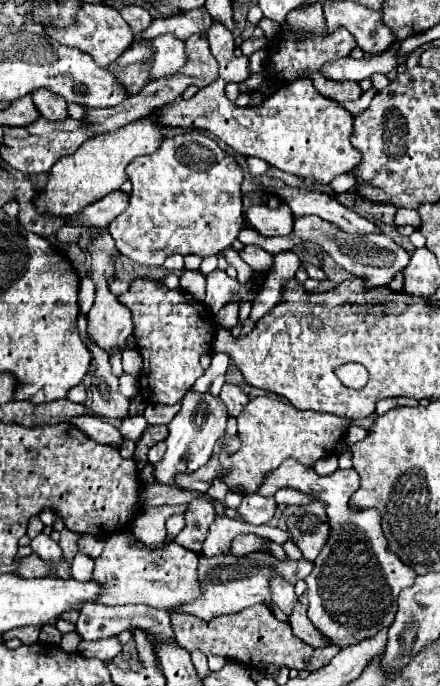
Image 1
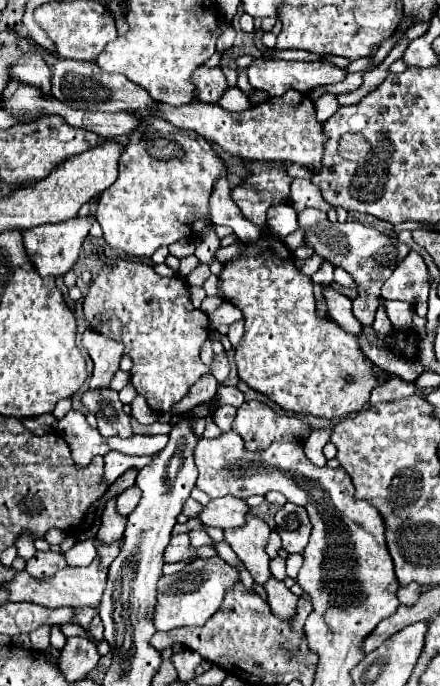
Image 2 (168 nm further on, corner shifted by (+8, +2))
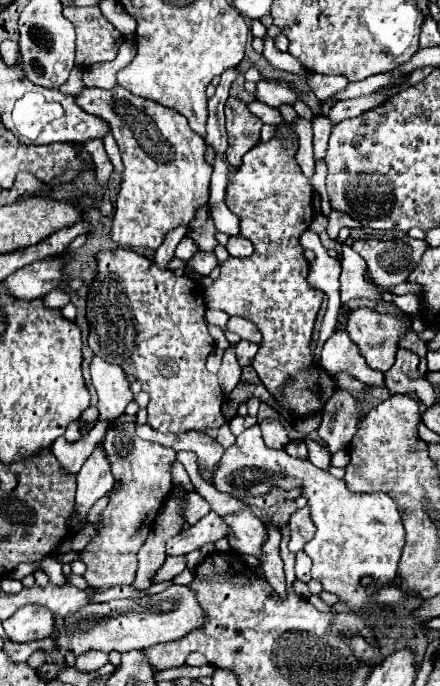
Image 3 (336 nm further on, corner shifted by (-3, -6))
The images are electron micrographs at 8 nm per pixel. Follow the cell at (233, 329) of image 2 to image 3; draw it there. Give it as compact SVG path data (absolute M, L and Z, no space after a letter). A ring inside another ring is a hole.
M242 339L242 341L236 345L236 357L238 357L238 363L240 363L242 367L250 365L252 359L254 359L254 355L256 355L256 351L258 351L258 345L256 345L256 343Z

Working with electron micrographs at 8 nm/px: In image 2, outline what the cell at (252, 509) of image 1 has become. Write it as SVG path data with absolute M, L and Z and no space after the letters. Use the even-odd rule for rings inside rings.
M221 497L221 499L209 501L203 507L203 511L197 515L197 519L205 527L219 527L219 529L241 527L245 523L247 511L249 511L249 507L241 499L237 499L237 497Z

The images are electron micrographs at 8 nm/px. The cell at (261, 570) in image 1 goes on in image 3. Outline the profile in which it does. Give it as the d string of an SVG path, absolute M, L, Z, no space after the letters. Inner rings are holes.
M172 585L162 593L156 593L152 597L148 595L148 597L142 597L138 601L136 599L118 599L118 601L108 601L108 603L86 605L78 613L68 615L66 625L56 627L52 637L58 639L58 647L62 649L62 653L66 653L68 649L74 651L74 655L80 655L88 649L96 649L96 651L104 651L104 653L110 653L112 649L130 651L130 649L152 647L156 643L164 643L164 641L178 641L180 637L186 637L188 631L198 629L200 625L204 625L204 621L206 621L204 609L200 609L200 603L196 601L194 589L190 589L188 585Z

